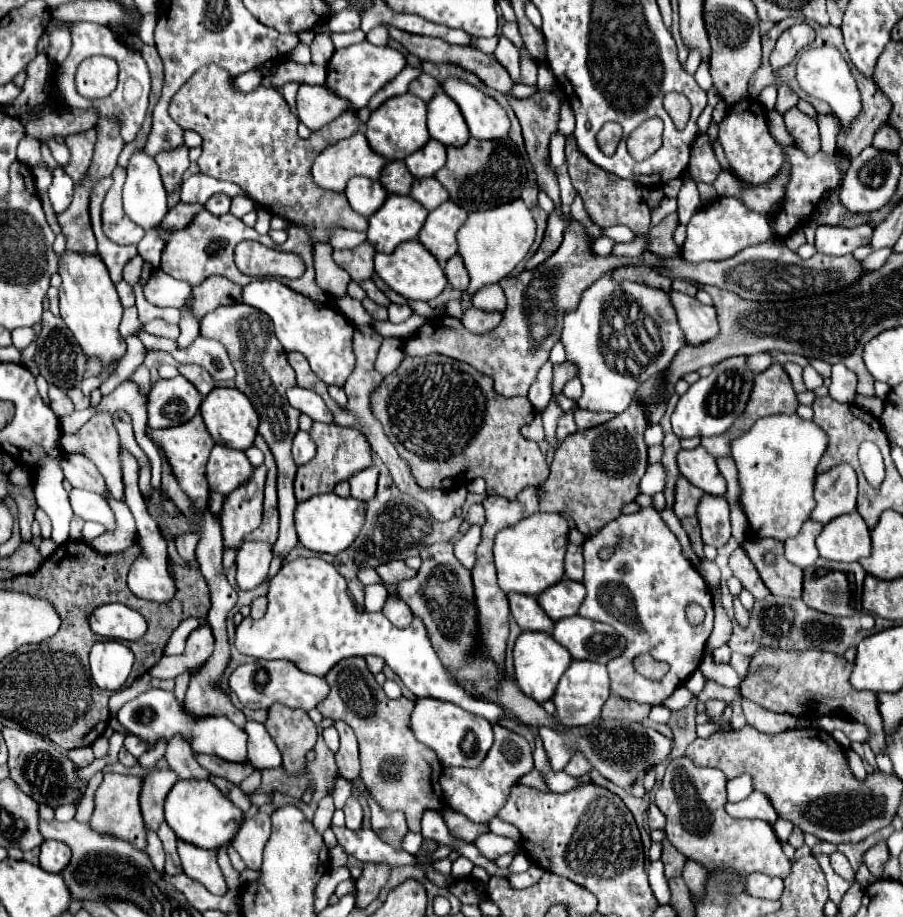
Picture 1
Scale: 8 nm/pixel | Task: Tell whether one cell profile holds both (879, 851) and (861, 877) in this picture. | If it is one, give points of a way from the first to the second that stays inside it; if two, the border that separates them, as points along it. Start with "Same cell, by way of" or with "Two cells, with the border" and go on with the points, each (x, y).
Two cells, with the border (864, 863), (868, 867), (871, 874), (879, 879)

